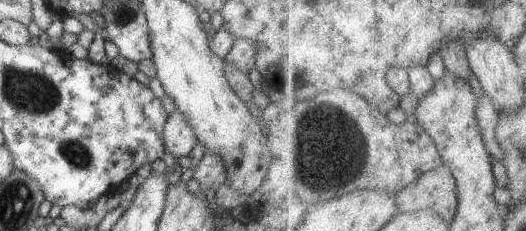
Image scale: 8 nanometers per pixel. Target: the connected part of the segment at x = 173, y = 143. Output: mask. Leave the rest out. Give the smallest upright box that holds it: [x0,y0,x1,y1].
[162,110,198,159]

